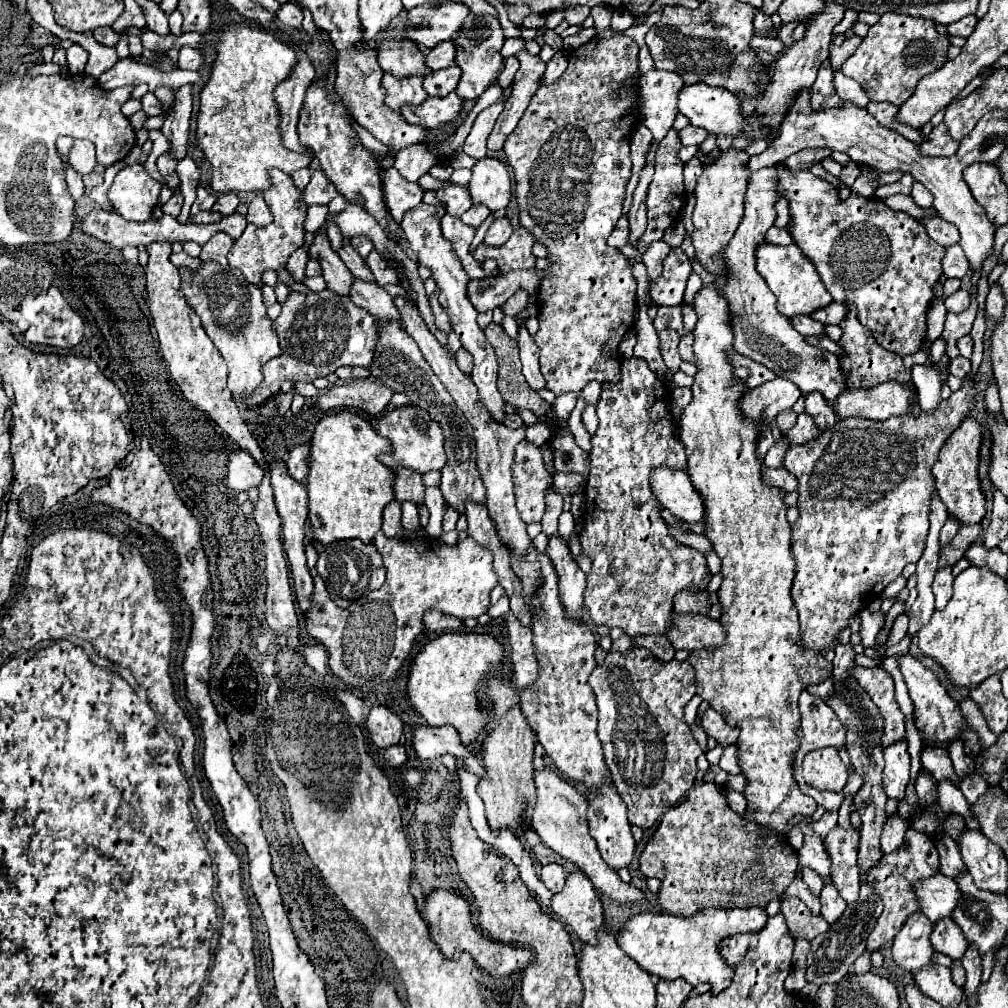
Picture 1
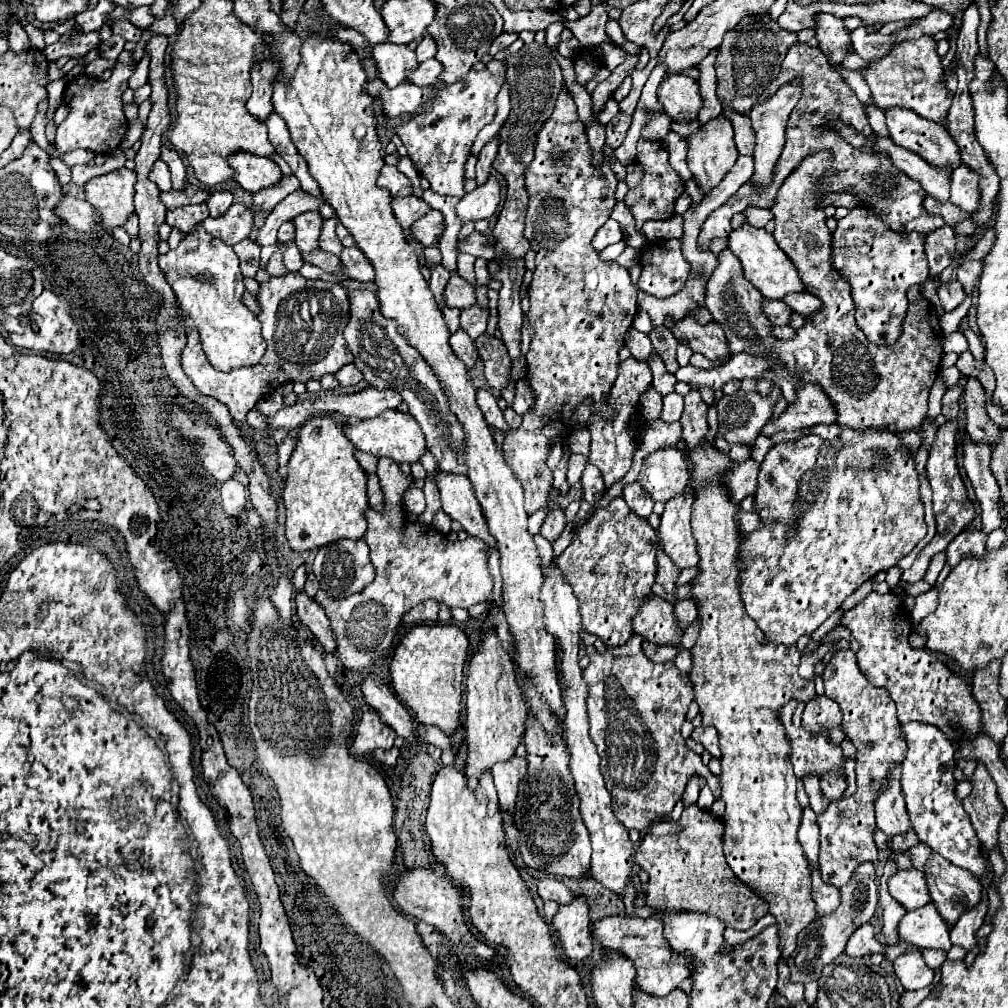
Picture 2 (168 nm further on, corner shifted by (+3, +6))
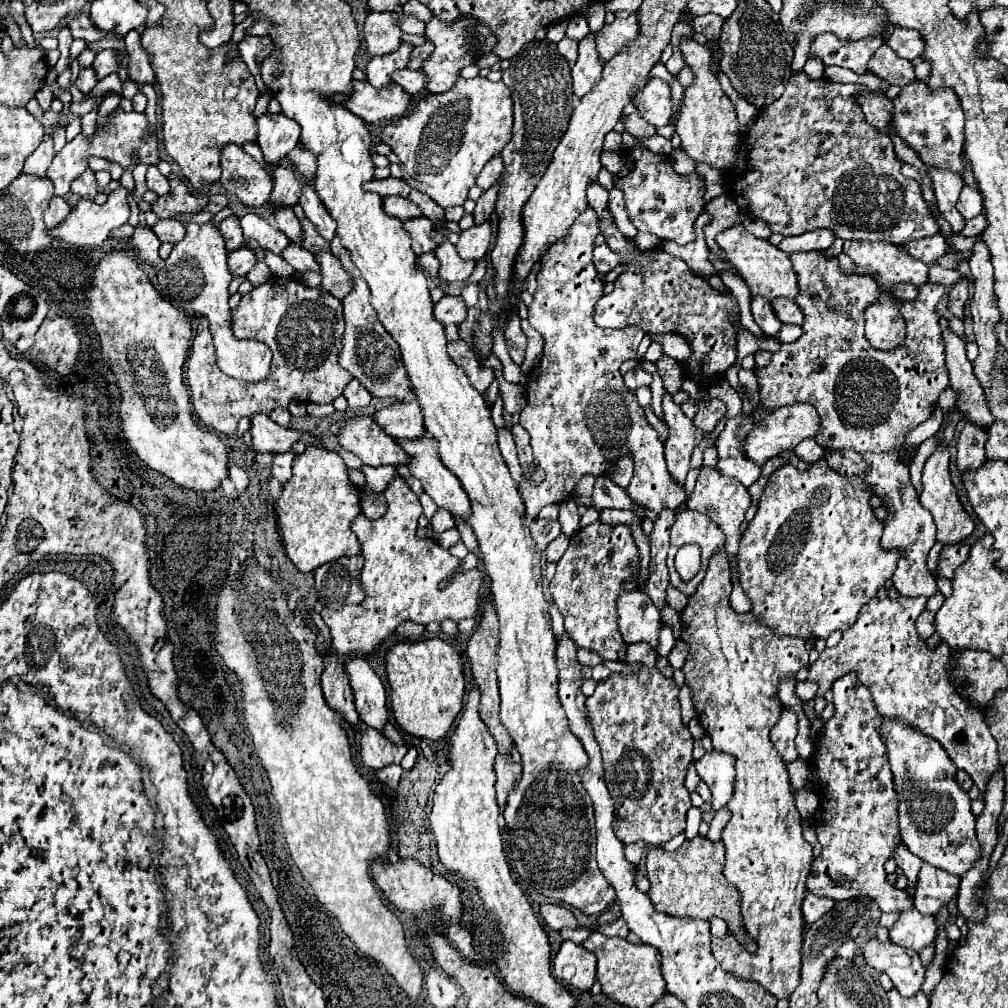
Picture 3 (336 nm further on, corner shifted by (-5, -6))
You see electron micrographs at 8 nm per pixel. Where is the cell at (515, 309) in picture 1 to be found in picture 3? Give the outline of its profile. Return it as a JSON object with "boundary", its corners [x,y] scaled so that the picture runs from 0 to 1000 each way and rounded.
{"boundary":[[[420,214],[420,216],[414,216],[414,218],[406,218],[406,220],[402,220],[402,228],[408,232],[412,254],[430,250],[434,246],[432,238],[430,238],[432,222],[426,216]]]}

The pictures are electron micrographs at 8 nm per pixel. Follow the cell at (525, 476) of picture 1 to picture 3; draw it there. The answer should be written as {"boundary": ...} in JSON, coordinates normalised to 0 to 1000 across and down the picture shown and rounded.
{"boundary":[[[582,204],[564,224],[563,234],[547,242],[535,258],[535,284],[525,304],[525,321],[539,333],[541,347],[535,363],[523,375],[523,403],[515,421],[527,431],[529,456],[541,468],[541,476],[537,480],[517,476],[523,512],[533,512],[543,500],[564,496],[578,470],[598,470],[600,456],[614,456],[620,448],[628,448],[630,454],[630,470],[622,482],[628,496],[652,510],[660,504],[672,506],[682,496],[680,482],[668,476],[662,466],[658,438],[644,423],[630,391],[620,385],[614,369],[620,357],[632,355],[638,327],[632,323],[602,327],[588,319],[590,302],[598,294],[598,280],[588,262],[594,226],[592,210]]]}

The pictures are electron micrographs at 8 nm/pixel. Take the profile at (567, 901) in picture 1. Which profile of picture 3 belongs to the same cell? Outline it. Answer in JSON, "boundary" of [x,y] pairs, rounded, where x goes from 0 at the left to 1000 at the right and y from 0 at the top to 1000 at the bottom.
{"boundary":[[[561,933],[549,952],[549,966],[553,972],[568,976],[574,982],[584,982],[590,974],[592,950],[576,937]]]}

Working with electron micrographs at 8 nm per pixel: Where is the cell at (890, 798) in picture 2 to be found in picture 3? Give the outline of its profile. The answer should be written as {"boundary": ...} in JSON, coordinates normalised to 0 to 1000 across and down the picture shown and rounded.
{"boundary":[[[892,835],[892,837],[888,839],[888,843],[886,843],[886,853],[888,853],[890,859],[896,863],[896,867],[902,871],[902,879],[900,879],[900,883],[906,885],[906,881],[908,881],[908,873],[910,873],[910,865],[912,865],[914,859],[916,859],[914,851],[908,849],[908,847],[904,847],[902,841],[898,841],[898,837]]]}

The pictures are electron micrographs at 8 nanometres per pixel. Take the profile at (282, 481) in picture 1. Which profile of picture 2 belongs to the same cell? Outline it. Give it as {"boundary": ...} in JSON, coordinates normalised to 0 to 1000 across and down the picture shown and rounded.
{"boundary":[[[297,587],[293,591],[293,599],[295,599],[295,611],[297,611],[297,615],[311,627],[311,631],[318,637],[320,645],[324,649],[330,649],[334,639],[330,635],[326,613],[322,611],[320,603],[311,593],[307,593],[303,587]]]}

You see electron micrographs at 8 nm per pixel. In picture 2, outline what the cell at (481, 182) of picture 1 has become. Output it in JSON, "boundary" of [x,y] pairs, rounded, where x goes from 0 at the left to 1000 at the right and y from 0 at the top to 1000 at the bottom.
{"boundary":[[[485,177],[479,185],[471,187],[469,190],[461,192],[453,202],[453,214],[457,216],[457,222],[473,220],[479,216],[487,216],[495,204],[497,198],[497,187],[491,177]]]}

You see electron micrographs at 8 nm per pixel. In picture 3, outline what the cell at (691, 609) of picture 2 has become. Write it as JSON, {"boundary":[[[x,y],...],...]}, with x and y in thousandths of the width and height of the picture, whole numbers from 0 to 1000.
{"boundary":[[[672,633],[668,645],[664,647],[662,653],[664,653],[664,657],[666,657],[668,663],[678,663],[678,657],[682,653],[682,637],[678,637],[676,633]]]}

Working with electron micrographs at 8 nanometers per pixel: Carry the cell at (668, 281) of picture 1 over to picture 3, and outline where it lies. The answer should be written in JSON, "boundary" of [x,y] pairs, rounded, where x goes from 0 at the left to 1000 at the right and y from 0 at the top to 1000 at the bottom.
{"boundary":[[[592,179],[584,183],[582,188],[584,204],[592,208],[596,218],[600,218],[600,226],[596,230],[602,234],[602,242],[614,250],[616,260],[622,260],[620,270],[610,278],[610,288],[600,292],[590,304],[590,319],[596,325],[620,325],[620,323],[636,323],[640,329],[674,329],[688,335],[688,357],[676,359],[680,363],[682,373],[695,379],[695,375],[705,375],[709,371],[719,371],[719,367],[729,359],[729,325],[727,317],[731,317],[731,300],[724,291],[717,292],[707,288],[703,280],[691,272],[688,272],[682,262],[658,248],[644,250],[626,250],[626,240],[610,226],[608,214],[602,210],[604,188],[596,185]]]}

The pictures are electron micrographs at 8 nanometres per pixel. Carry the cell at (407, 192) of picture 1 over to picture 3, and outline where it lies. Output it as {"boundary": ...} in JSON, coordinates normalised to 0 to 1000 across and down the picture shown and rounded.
{"boundary":[[[386,175],[382,179],[368,179],[368,181],[364,181],[362,188],[378,192],[378,194],[402,194],[404,196],[406,190],[408,190],[408,185],[402,179],[398,179],[398,177]]]}

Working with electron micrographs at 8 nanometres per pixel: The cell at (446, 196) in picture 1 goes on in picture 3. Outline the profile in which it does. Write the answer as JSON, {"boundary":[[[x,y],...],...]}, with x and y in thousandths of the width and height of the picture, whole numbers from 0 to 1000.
{"boundary":[[[467,77],[467,79],[453,79],[453,83],[439,93],[418,91],[412,95],[410,111],[392,123],[384,125],[378,131],[378,139],[390,147],[390,151],[398,157],[398,171],[400,179],[424,194],[428,194],[436,204],[455,204],[463,198],[465,187],[471,183],[471,177],[479,169],[479,163],[487,159],[491,153],[499,149],[499,145],[507,139],[507,125],[509,125],[509,101],[507,91],[501,87],[499,81],[487,81],[483,77]]]}

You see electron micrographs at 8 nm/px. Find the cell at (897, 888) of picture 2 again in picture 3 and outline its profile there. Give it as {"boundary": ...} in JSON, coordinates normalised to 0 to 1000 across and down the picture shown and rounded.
{"boundary":[[[840,667],[838,671],[830,673],[826,677],[826,698],[828,708],[818,716],[818,728],[809,738],[807,744],[807,756],[813,762],[813,774],[814,774],[814,798],[807,810],[807,817],[811,821],[813,835],[816,839],[816,847],[807,855],[805,867],[803,867],[803,885],[816,891],[826,893],[842,893],[850,889],[862,889],[866,891],[876,905],[898,905],[906,901],[906,889],[900,883],[892,883],[886,877],[882,877],[878,867],[878,843],[886,843],[888,835],[892,833],[892,788],[888,784],[886,766],[882,760],[882,746],[878,736],[874,734],[874,718],[876,712],[872,710],[862,683],[858,683],[850,667]]]}

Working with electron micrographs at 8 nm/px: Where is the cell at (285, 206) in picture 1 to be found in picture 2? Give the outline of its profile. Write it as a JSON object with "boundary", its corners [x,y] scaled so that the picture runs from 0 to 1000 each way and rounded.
{"boundary":[[[233,151],[227,155],[227,165],[233,169],[233,181],[249,191],[277,181],[281,175],[271,159],[245,151]]]}

